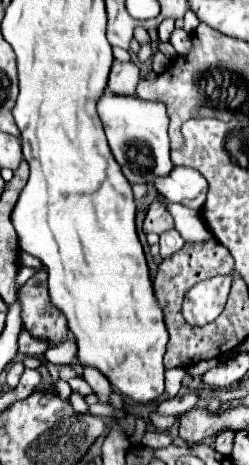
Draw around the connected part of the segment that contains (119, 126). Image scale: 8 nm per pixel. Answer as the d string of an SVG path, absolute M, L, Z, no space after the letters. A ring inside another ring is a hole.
M107 92L105 96L101 96L97 110L109 140L109 148L121 166L127 164L135 174L143 176L147 182L159 176L167 176L173 170L169 158L169 136L167 136L169 116L163 104L147 102L141 98L113 96L111 92ZM131 148L137 148L135 156L131 154Z

